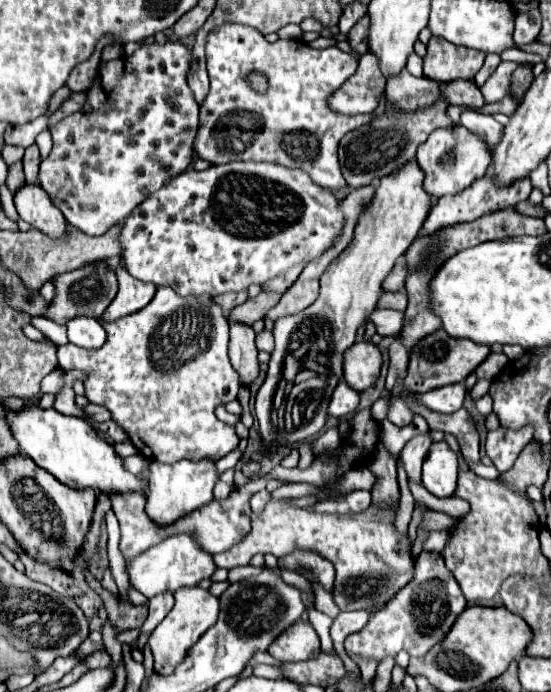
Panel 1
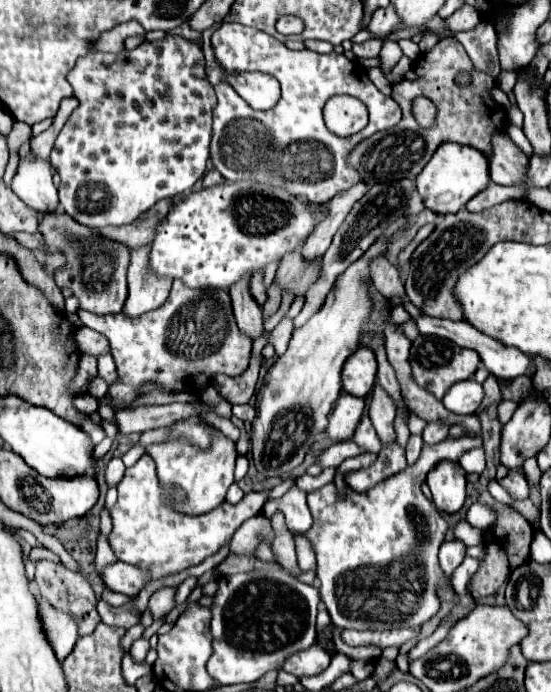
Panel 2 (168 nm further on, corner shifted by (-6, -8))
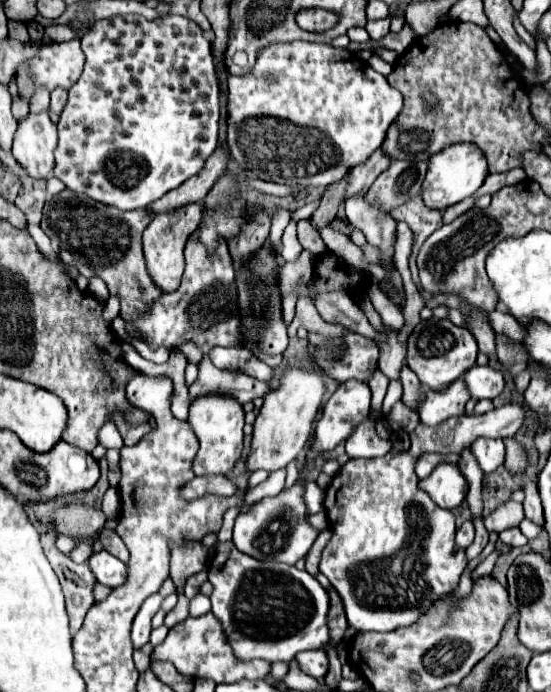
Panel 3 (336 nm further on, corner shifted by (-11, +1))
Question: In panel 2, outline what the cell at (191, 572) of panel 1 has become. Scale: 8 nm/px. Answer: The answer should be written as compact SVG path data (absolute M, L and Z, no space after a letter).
M120 560L104 566L100 572L100 578L106 588L126 596L136 596L146 586L146 582L150 582L148 572L142 572L140 568L124 564Z

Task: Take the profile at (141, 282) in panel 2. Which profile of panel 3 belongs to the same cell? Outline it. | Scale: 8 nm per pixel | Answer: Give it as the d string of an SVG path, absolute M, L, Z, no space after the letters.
M193 203L191 207L183 207L183 211L175 211L175 215L155 215L155 219L143 231L143 255L147 263L149 277L163 293L171 293L179 287L183 275L183 247L187 243L189 233L197 227L199 215L203 207Z

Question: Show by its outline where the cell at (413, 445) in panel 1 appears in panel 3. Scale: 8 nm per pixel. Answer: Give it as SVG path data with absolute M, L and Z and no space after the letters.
M461 379L451 383L451 387L447 387L445 391L427 391L427 399L419 409L421 423L437 427L449 417L463 415L467 401L467 389L463 387Z

